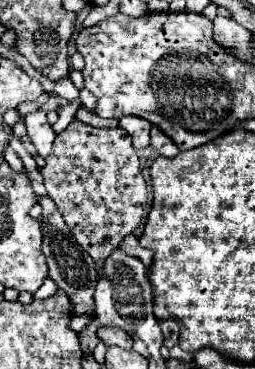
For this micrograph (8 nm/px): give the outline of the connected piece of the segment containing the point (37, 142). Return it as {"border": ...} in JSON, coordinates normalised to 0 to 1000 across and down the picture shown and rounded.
{"border":[[[153,295],[137,306],[98,312],[98,339],[106,339],[106,366],[122,377],[122,388],[137,393],[145,415],[161,425],[192,420],[192,404],[208,404],[208,382],[216,382],[216,355],[208,344],[184,333],[176,301]]]}

